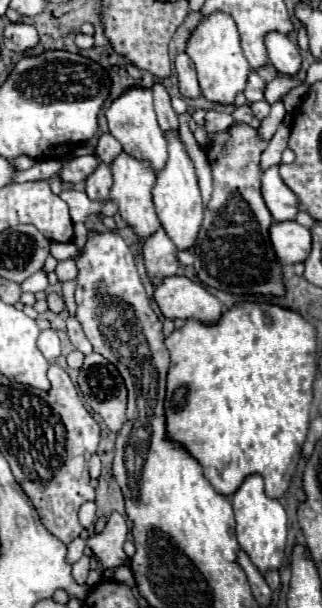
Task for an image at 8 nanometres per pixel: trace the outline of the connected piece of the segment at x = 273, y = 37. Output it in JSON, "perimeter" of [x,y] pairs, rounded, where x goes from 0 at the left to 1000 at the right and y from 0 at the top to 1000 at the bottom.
{"perimeter":[[[832,53],[832,59],[820,59],[820,72],[832,86],[832,102],[870,122],[894,122],[894,125],[925,122],[938,92],[925,76],[894,59],[882,59],[876,53]]]}

